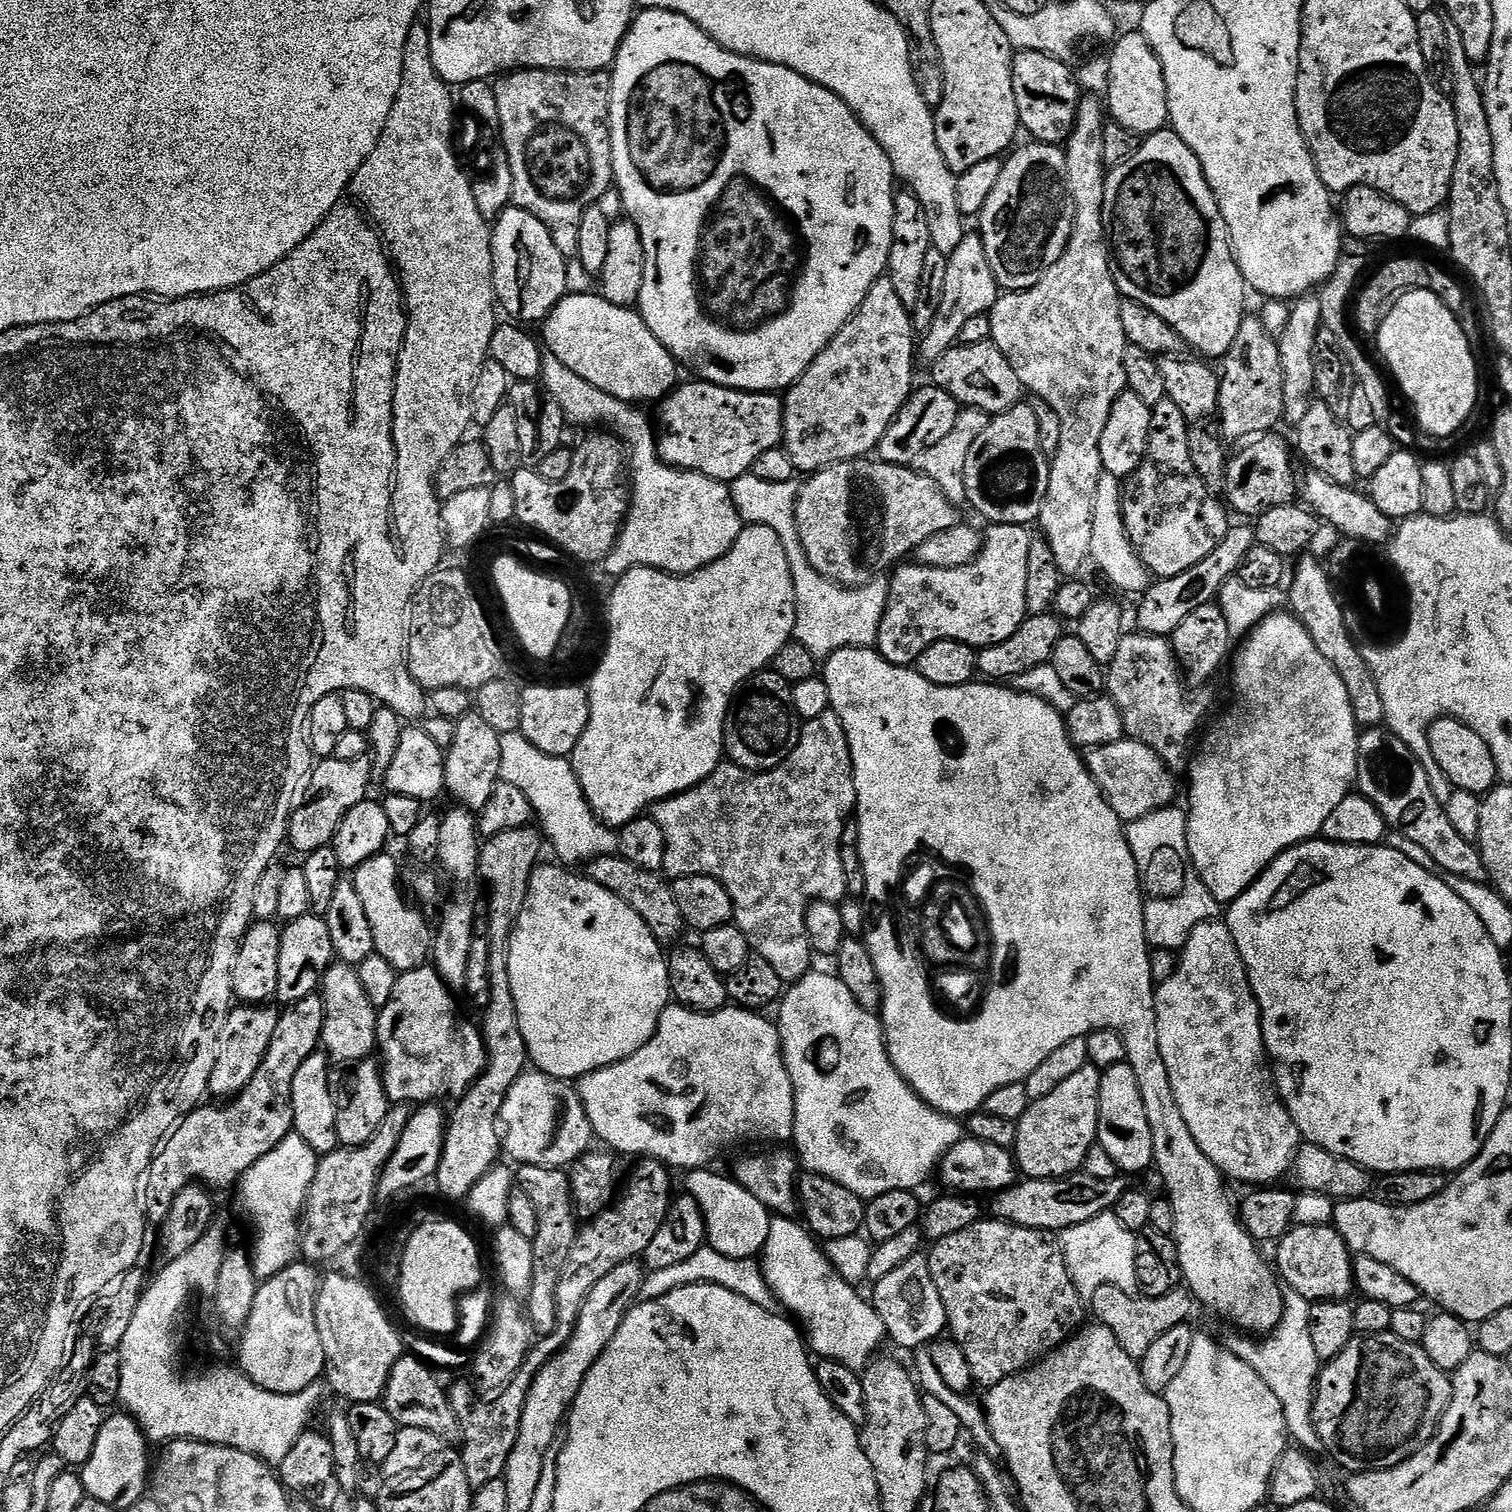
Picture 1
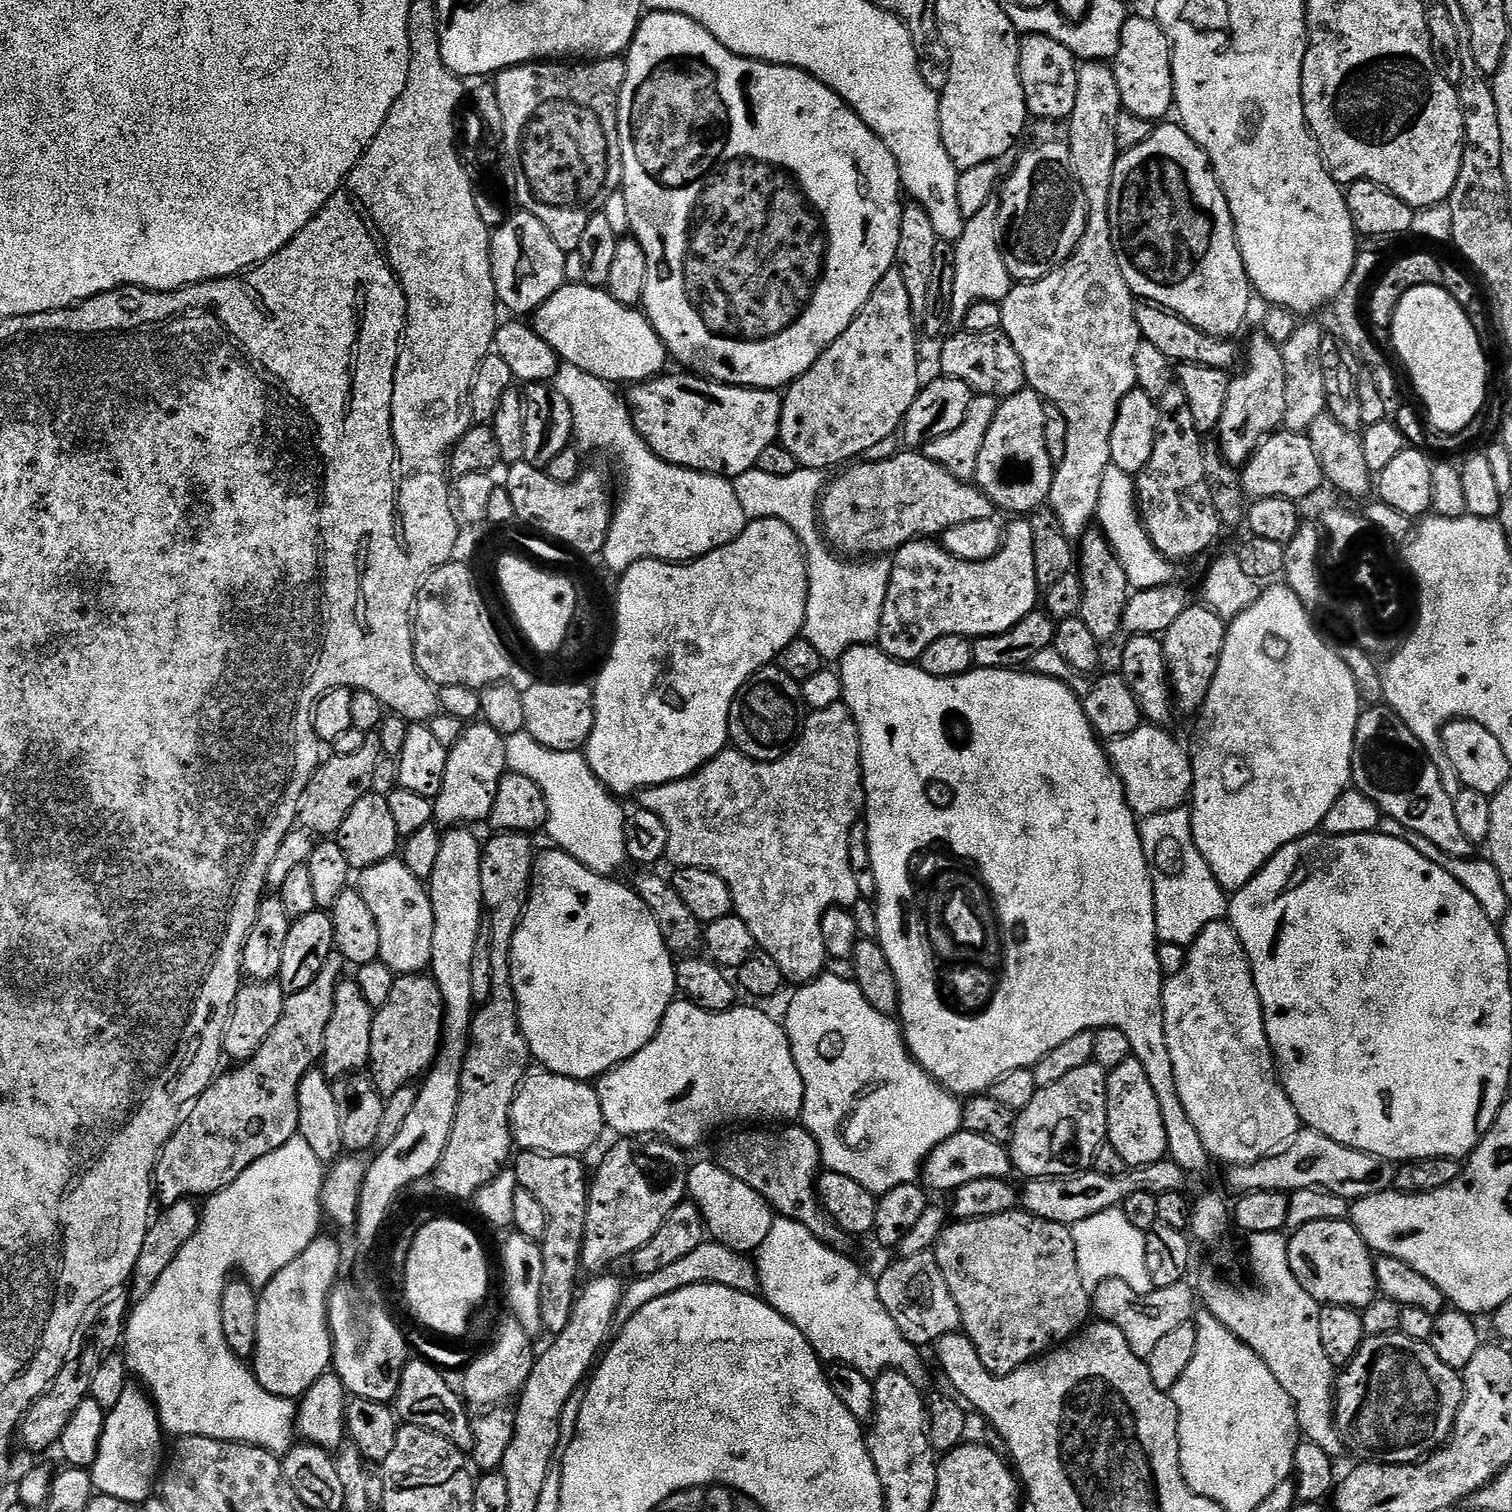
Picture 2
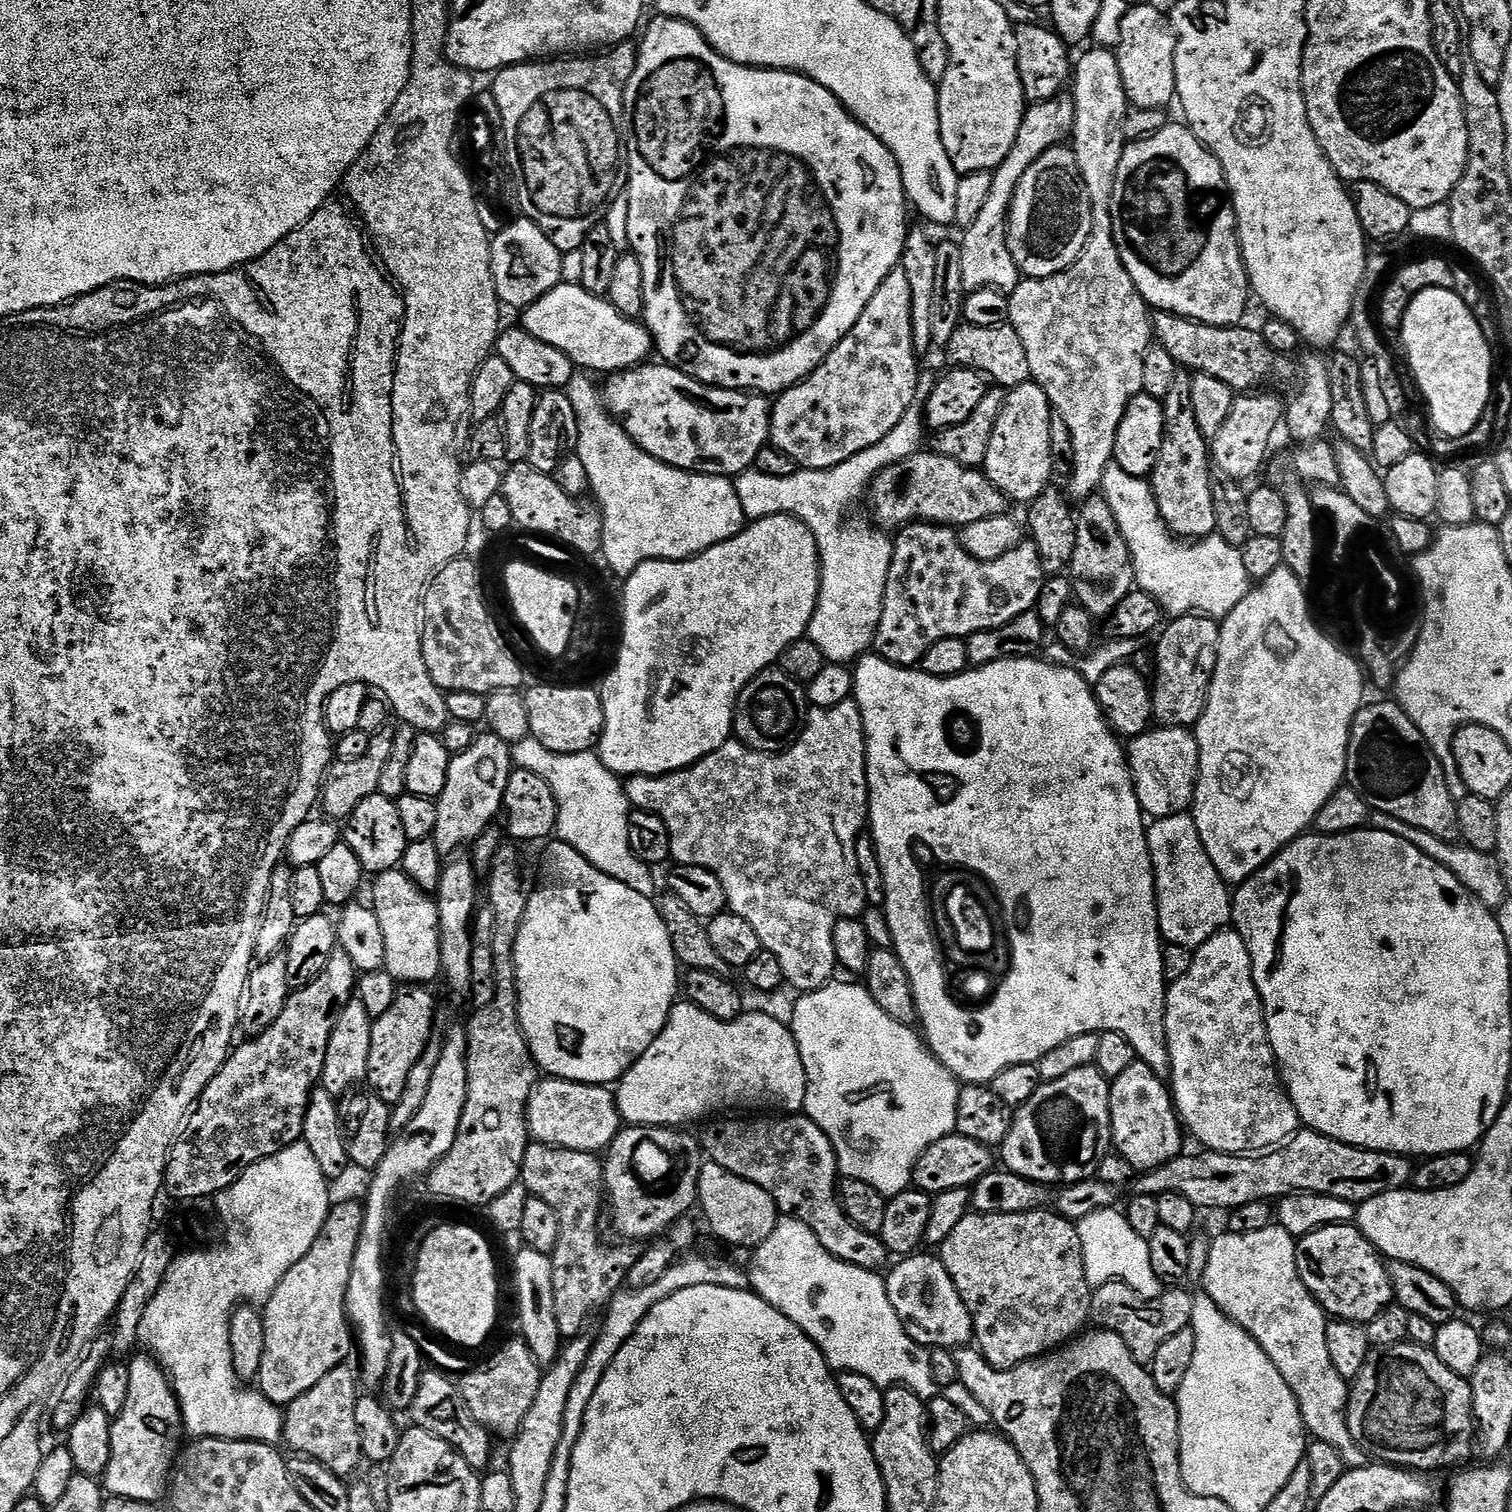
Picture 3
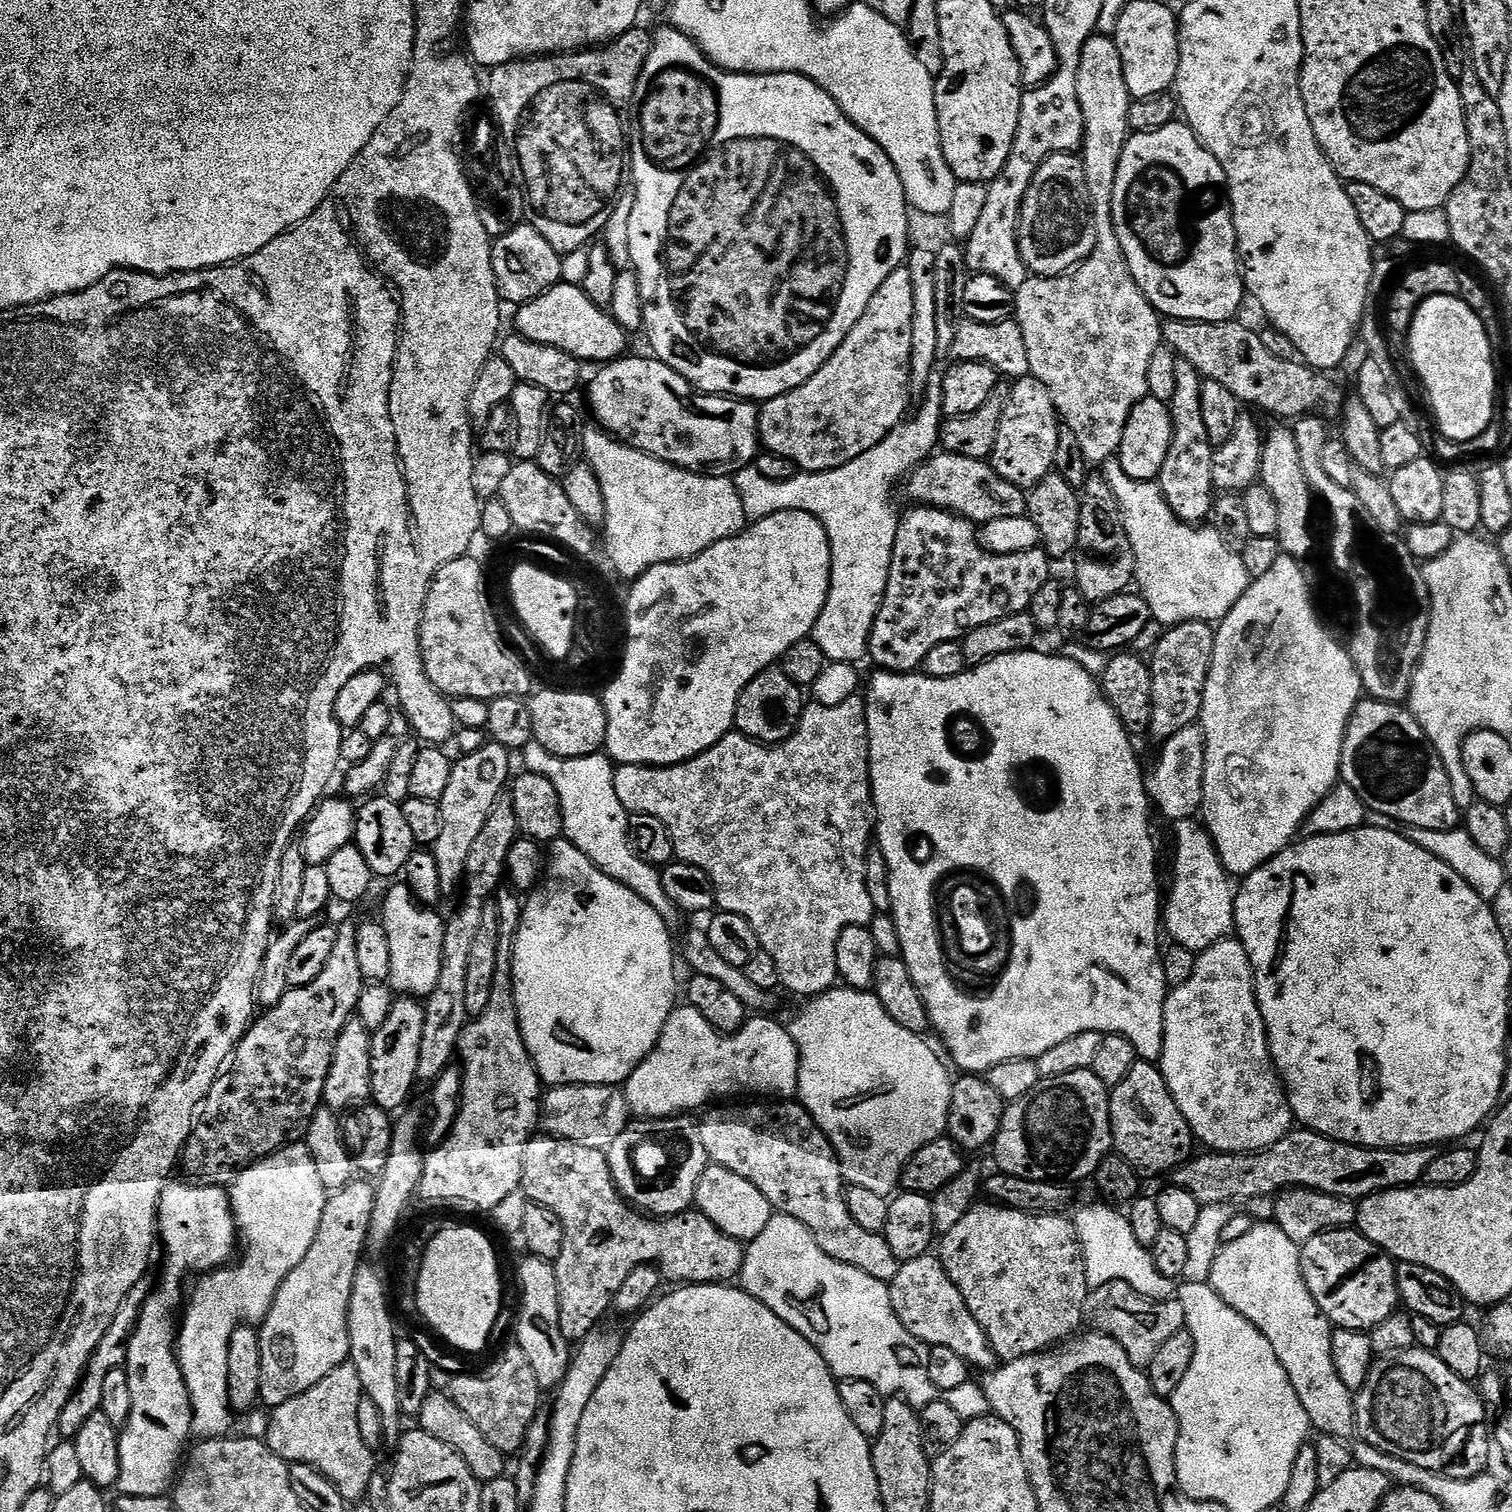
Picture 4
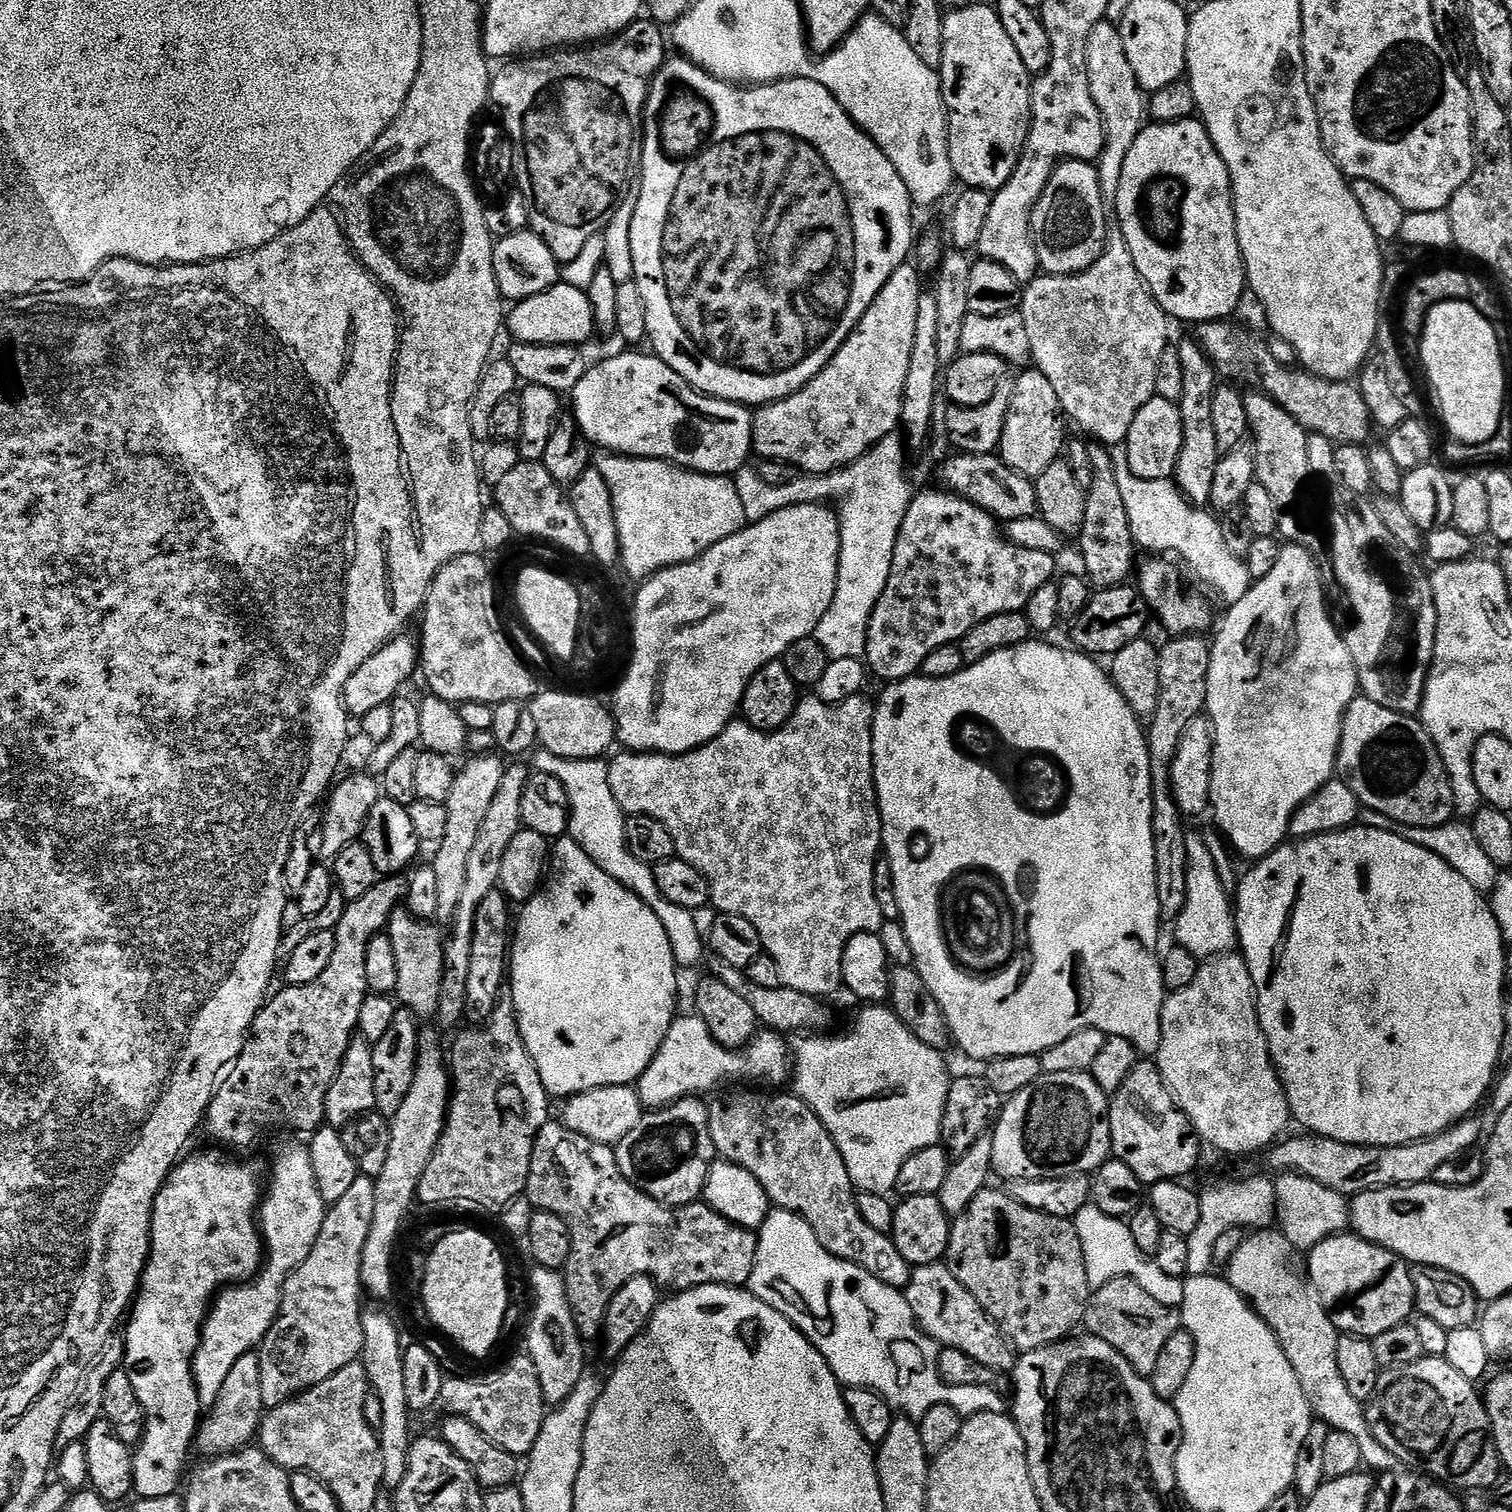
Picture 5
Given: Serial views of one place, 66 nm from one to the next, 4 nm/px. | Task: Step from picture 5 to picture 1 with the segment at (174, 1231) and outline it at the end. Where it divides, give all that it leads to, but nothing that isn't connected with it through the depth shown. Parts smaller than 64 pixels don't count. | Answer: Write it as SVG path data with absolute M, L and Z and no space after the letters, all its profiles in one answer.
M109 1415L102 1430L98 1430L98 1442L94 1442L94 1454L90 1454L90 1462L82 1466L82 1479L85 1493L98 1498L98 1502L127 1506L145 1499L149 1491L150 1441L133 1416L119 1415Z

